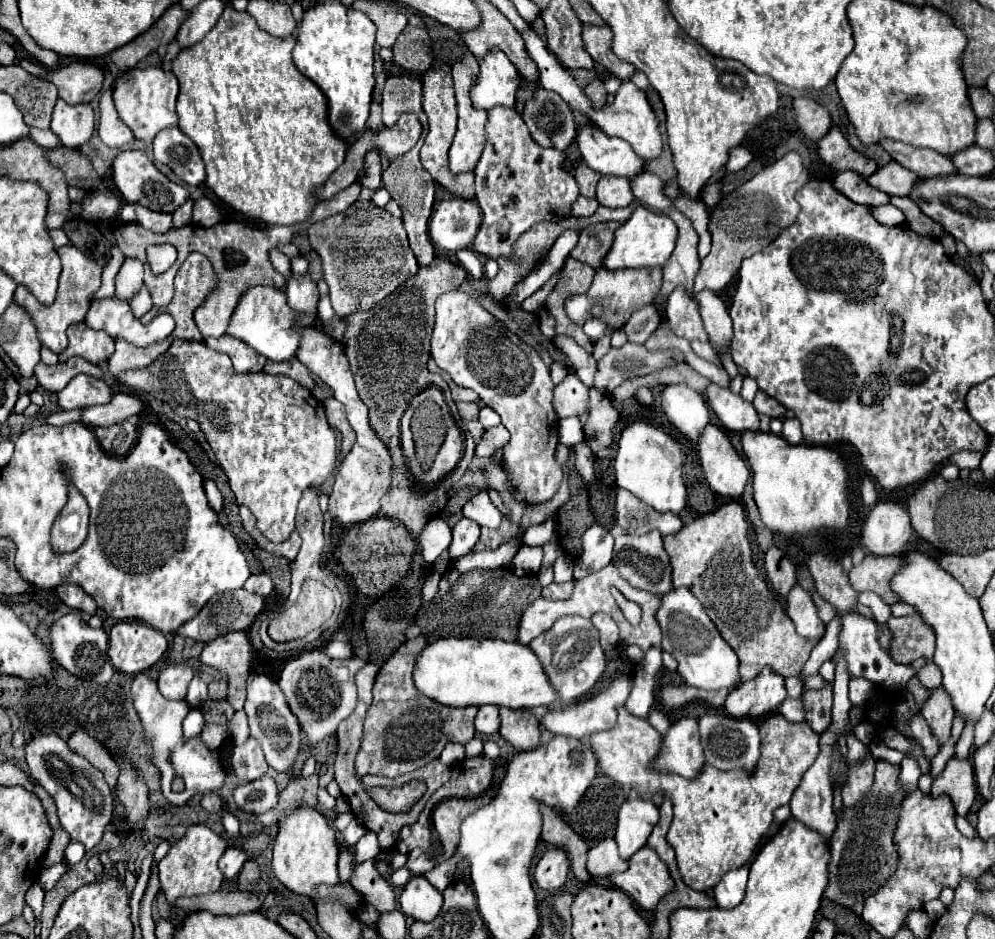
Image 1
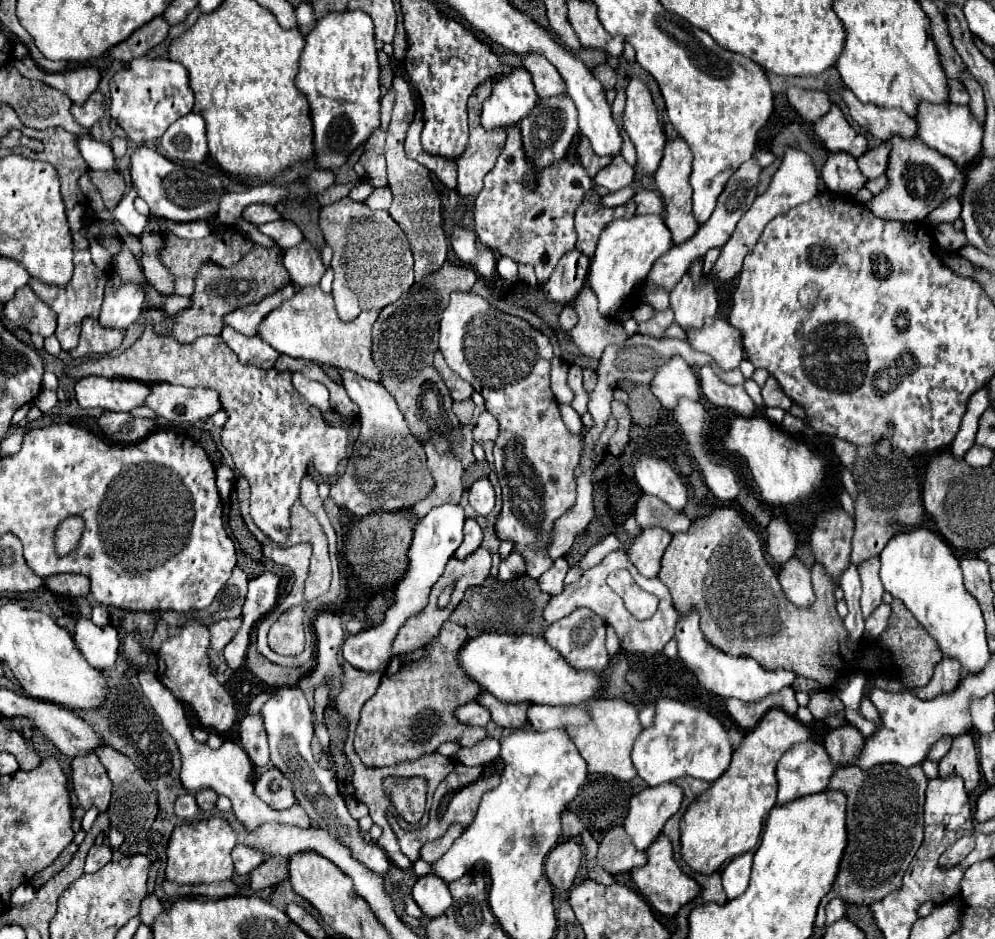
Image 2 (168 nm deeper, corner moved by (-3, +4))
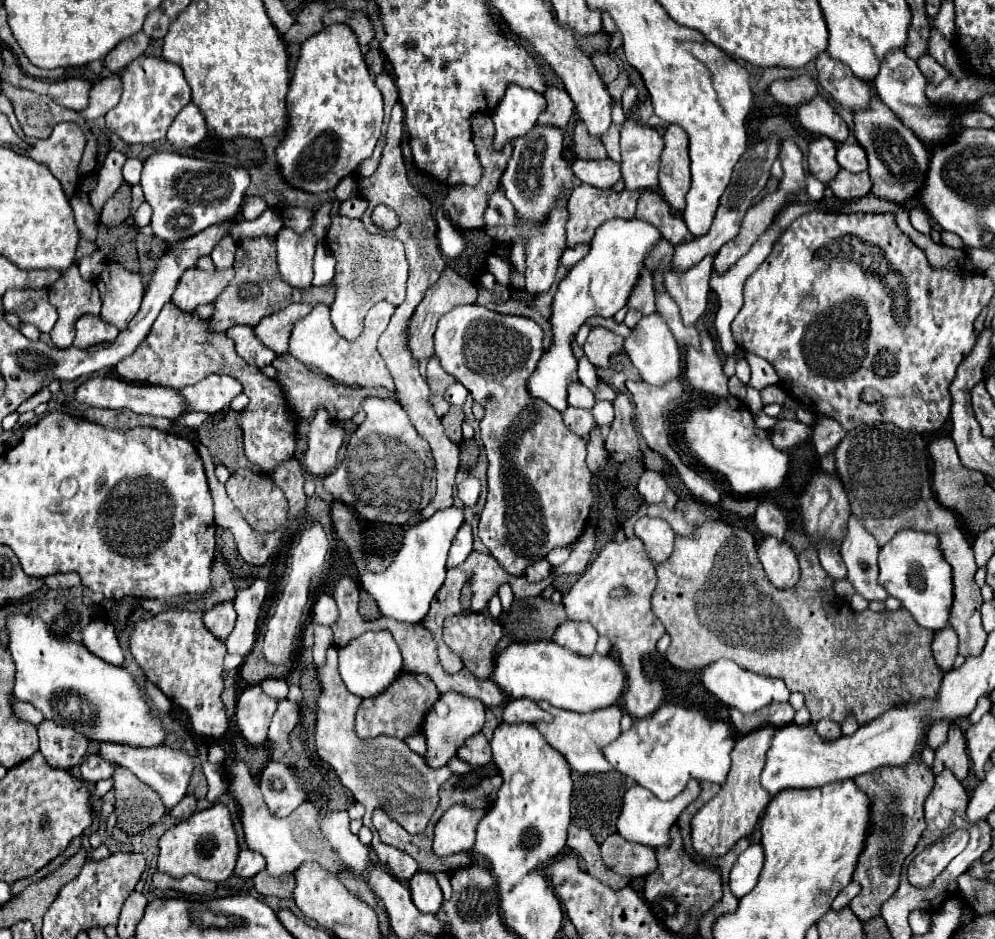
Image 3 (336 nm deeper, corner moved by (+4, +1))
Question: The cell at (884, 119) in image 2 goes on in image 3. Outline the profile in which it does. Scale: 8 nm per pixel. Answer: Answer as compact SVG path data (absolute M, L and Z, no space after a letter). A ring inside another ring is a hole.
M828 51L816 57L816 71L818 71L818 81L824 87L824 91L828 91L842 107L856 111L868 105L872 97L872 87L856 79L852 71L848 69L848 65L840 63L838 59L832 59Z

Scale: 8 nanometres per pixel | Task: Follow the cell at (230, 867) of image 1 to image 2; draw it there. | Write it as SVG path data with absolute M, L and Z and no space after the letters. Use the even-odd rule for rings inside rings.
M235 846L231 856L233 856L233 862L235 862L235 872L237 874L249 874L263 860L261 852L257 852L257 850L249 848L249 846Z

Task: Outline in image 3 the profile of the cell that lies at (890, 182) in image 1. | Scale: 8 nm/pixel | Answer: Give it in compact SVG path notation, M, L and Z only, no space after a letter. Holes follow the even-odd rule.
M842 143L838 147L838 153L836 153L836 159L838 159L838 165L846 171L852 171L852 173L860 173L860 171L866 171L868 167L868 161L866 161L866 153L860 145L850 145L850 143Z

